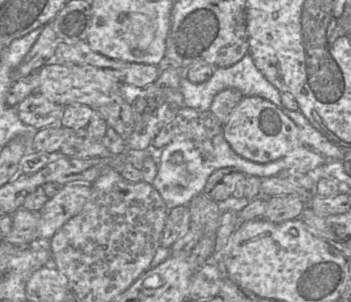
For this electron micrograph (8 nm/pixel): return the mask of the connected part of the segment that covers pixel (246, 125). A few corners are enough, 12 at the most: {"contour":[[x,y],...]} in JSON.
{"contour":[[243,96],[222,133],[238,155],[278,160],[304,145],[296,123]]}

